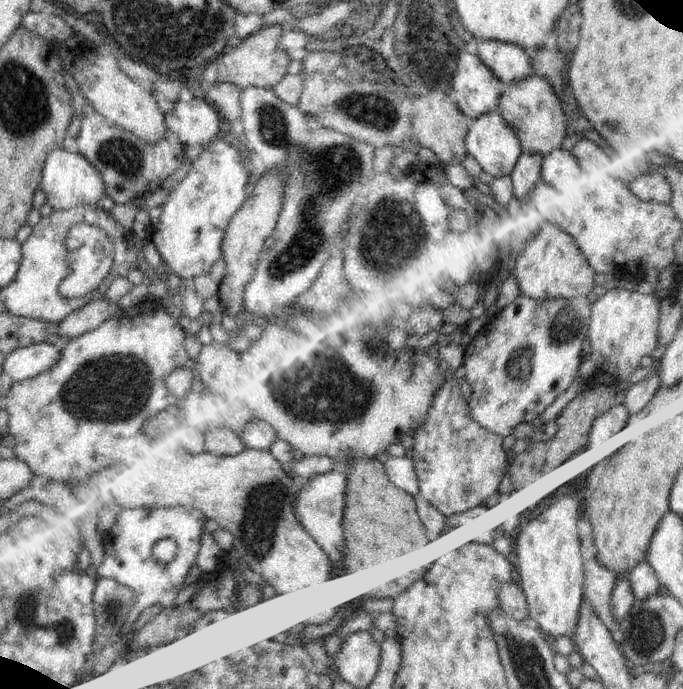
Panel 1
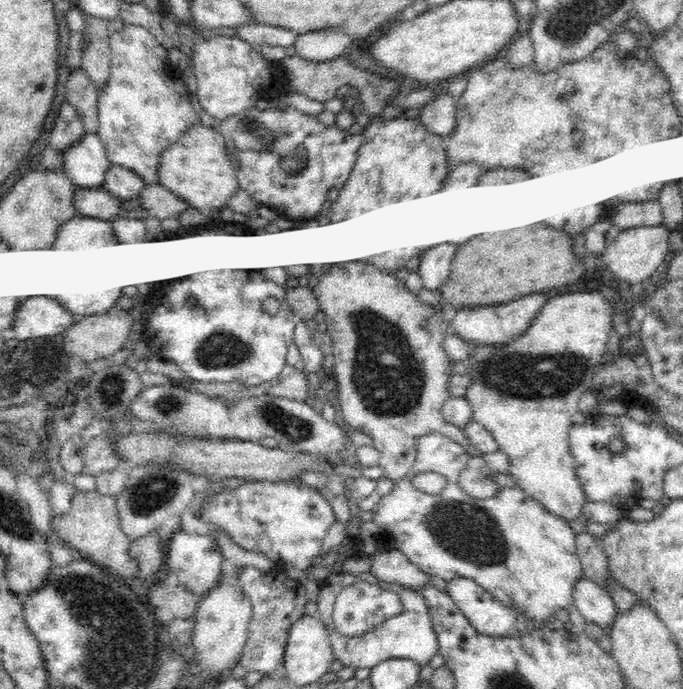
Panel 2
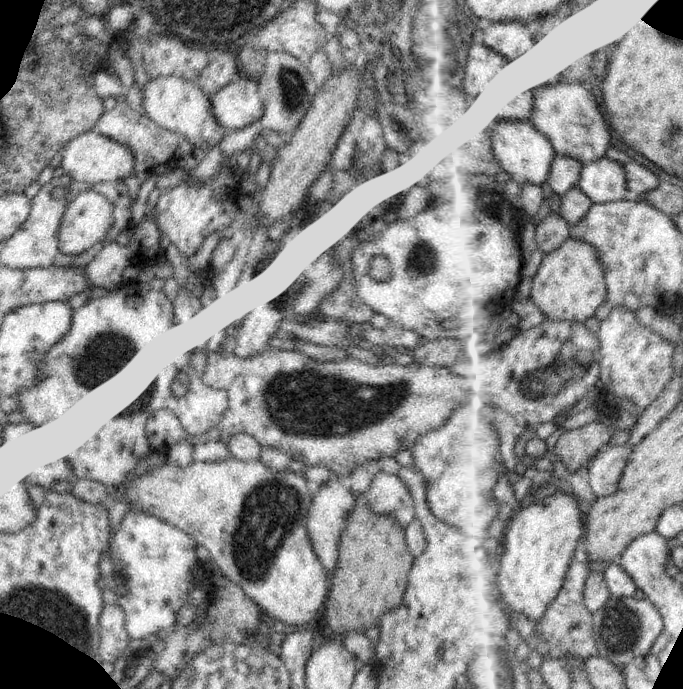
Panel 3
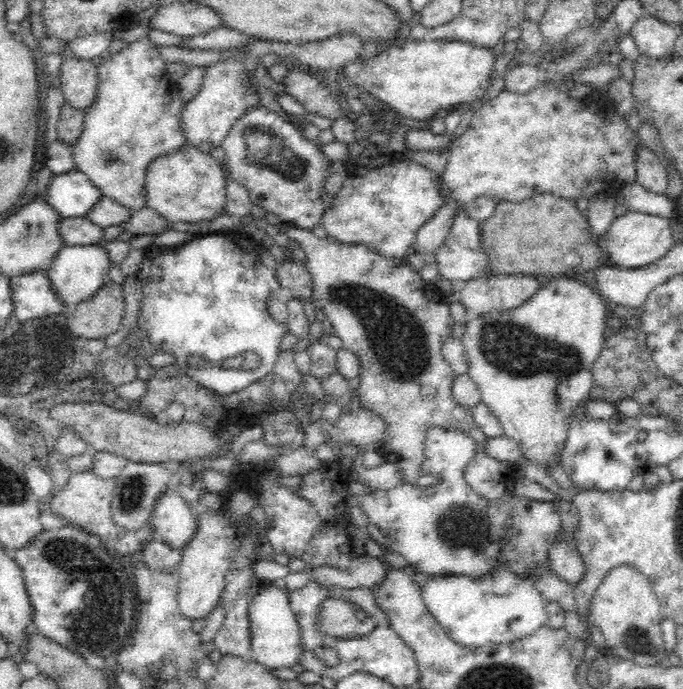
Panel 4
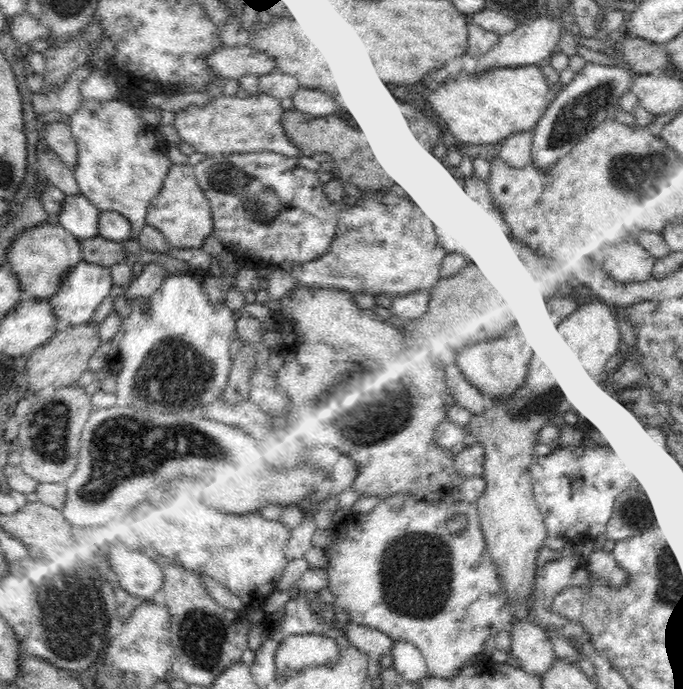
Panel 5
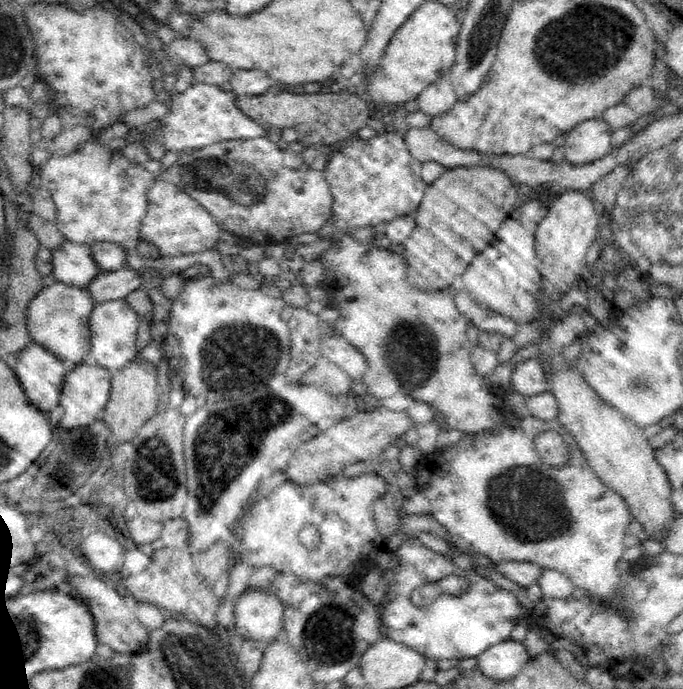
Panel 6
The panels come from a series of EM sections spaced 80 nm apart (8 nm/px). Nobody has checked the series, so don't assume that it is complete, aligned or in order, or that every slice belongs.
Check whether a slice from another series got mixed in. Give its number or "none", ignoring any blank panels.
none

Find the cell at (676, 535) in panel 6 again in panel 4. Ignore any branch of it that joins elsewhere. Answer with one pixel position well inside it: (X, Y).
(565, 561)

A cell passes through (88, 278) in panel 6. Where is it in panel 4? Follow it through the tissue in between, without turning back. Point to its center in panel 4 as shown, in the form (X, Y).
(72, 196)

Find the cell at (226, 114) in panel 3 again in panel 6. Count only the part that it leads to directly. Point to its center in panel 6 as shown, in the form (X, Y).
(258, 616)

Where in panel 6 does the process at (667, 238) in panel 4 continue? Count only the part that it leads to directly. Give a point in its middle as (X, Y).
(590, 141)

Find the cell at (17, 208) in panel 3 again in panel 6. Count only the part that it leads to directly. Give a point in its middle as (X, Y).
(503, 660)

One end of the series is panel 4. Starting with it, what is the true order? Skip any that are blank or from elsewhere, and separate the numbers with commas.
4, 3, 2, 1, 5, 6

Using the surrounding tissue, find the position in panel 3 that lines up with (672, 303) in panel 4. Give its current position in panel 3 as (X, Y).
(267, 682)

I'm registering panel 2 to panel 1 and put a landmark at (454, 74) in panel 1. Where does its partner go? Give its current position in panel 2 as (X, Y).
(45, 339)

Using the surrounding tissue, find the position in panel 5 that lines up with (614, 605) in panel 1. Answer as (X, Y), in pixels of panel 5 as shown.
(489, 26)

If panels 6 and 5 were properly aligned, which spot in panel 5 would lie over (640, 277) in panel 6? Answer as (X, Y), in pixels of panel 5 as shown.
(651, 404)

